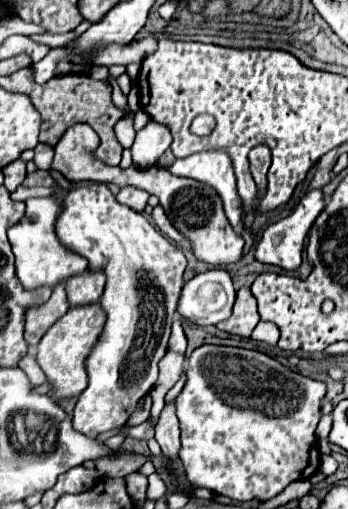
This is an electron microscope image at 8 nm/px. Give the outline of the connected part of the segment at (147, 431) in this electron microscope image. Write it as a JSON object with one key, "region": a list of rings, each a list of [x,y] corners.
{"region":[[[147,420],[147,422],[139,424],[139,426],[127,428],[127,436],[139,438],[139,440],[151,440],[151,438],[153,438],[153,424]]]}

